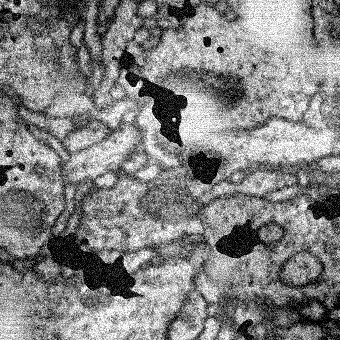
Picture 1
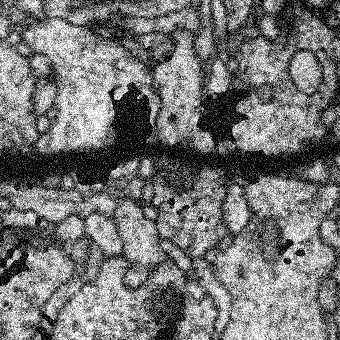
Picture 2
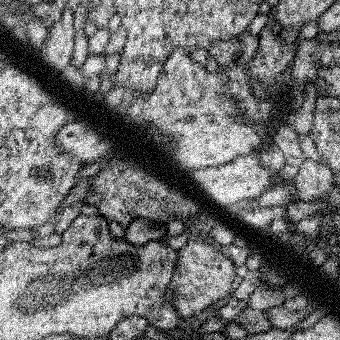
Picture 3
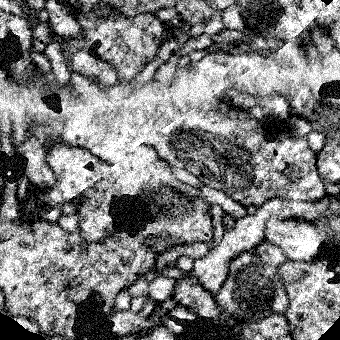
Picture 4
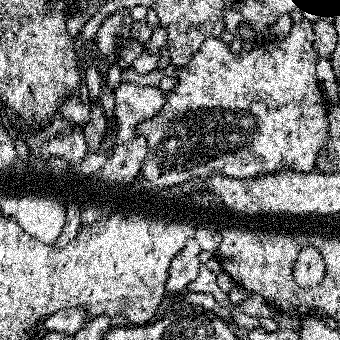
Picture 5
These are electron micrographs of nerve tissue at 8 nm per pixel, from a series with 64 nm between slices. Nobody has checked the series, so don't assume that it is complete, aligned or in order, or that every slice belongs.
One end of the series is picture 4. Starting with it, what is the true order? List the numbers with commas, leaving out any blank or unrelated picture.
4, 3, 2, 1, 5

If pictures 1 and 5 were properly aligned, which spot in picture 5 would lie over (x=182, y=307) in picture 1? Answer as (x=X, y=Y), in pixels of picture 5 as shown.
(x=177, y=252)

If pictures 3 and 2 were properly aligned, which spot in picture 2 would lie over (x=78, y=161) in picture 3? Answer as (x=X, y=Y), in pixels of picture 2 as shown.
(x=163, y=273)

